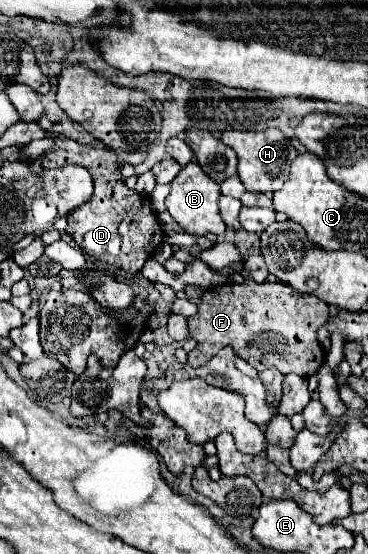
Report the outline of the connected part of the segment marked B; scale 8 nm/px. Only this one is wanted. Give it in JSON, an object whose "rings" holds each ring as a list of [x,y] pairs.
{"rings":[[[190,162],[188,166],[182,168],[182,172],[174,178],[170,184],[170,194],[166,198],[166,210],[170,216],[190,234],[194,236],[204,236],[206,232],[214,232],[216,236],[222,236],[226,230],[226,224],[218,212],[218,198],[220,198],[220,186],[210,180],[202,168],[196,162]]]}

